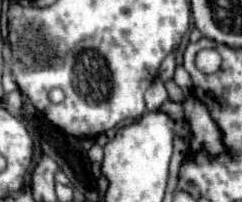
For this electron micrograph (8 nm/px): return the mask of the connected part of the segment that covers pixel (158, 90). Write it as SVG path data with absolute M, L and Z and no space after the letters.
M156 77L156 79L152 81L152 85L148 87L144 99L146 99L146 109L148 109L148 111L152 111L152 107L160 107L160 105L168 99L164 81L162 81L160 77Z

